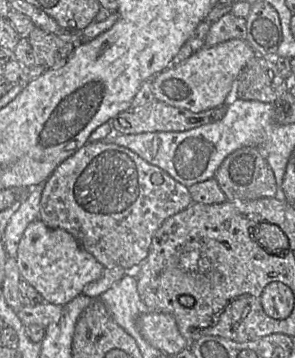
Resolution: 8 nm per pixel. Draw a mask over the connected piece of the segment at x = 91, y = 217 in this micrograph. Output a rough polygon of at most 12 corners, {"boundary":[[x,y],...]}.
{"boundary":[[85,144],[38,218],[132,271],[189,189],[123,146]]}

